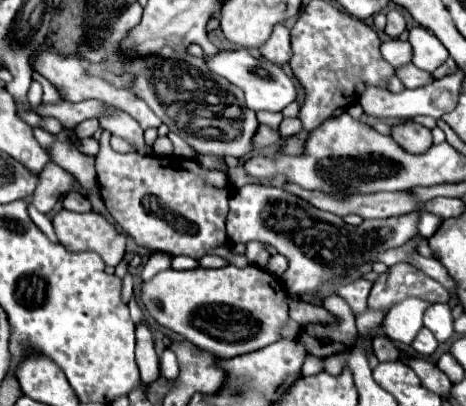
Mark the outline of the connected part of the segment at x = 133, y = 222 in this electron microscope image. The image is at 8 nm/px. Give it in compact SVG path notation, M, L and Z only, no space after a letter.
M103 130L99 140L100 148L95 156L98 186L101 186L101 198L107 206L107 212L115 218L115 222L127 232L139 246L151 252L165 252L171 256L191 256L201 258L207 254L215 254L225 258L230 264L239 268L249 265L245 255L229 254L229 242L225 236L225 218L229 212L229 194L231 182L227 168L199 168L199 170L177 170L171 166L163 166L161 158L155 156L139 156L136 152L120 154L110 146L111 133Z

